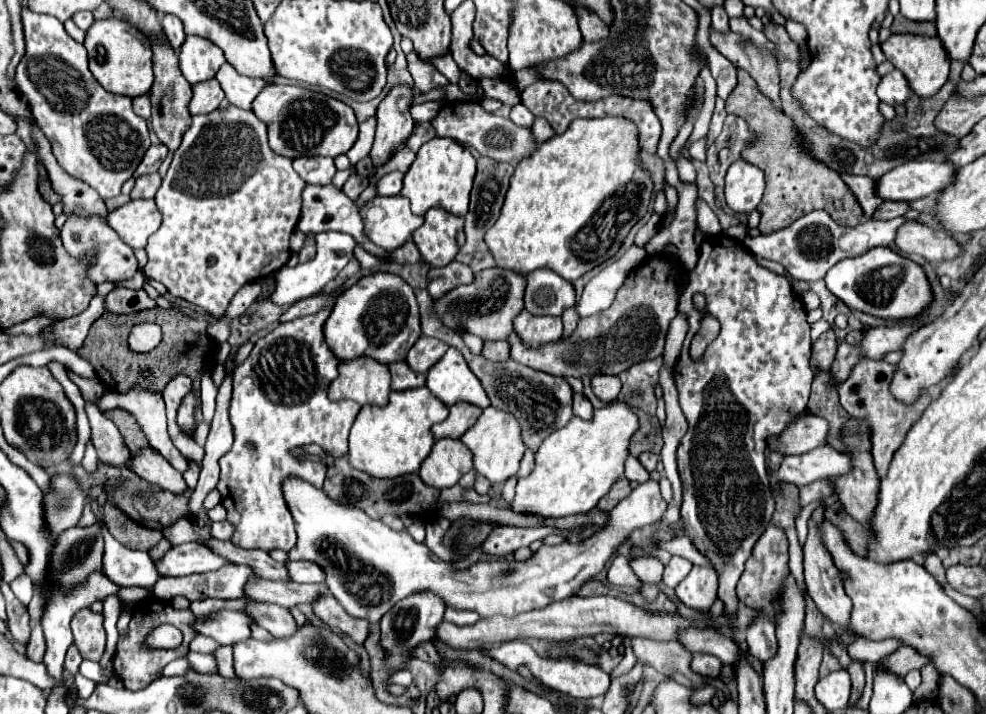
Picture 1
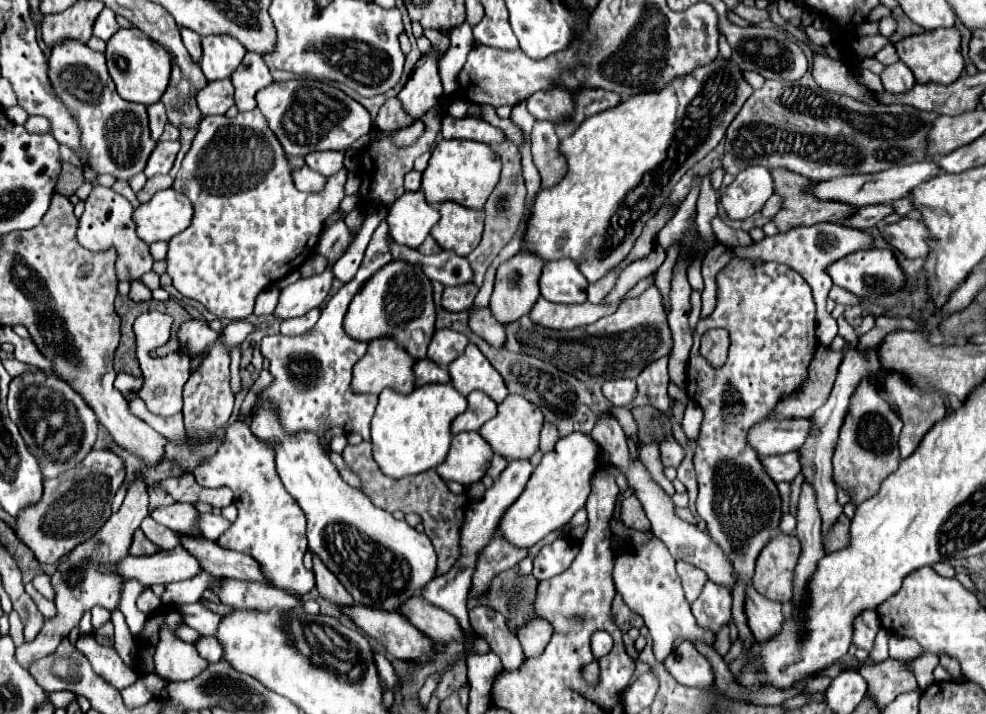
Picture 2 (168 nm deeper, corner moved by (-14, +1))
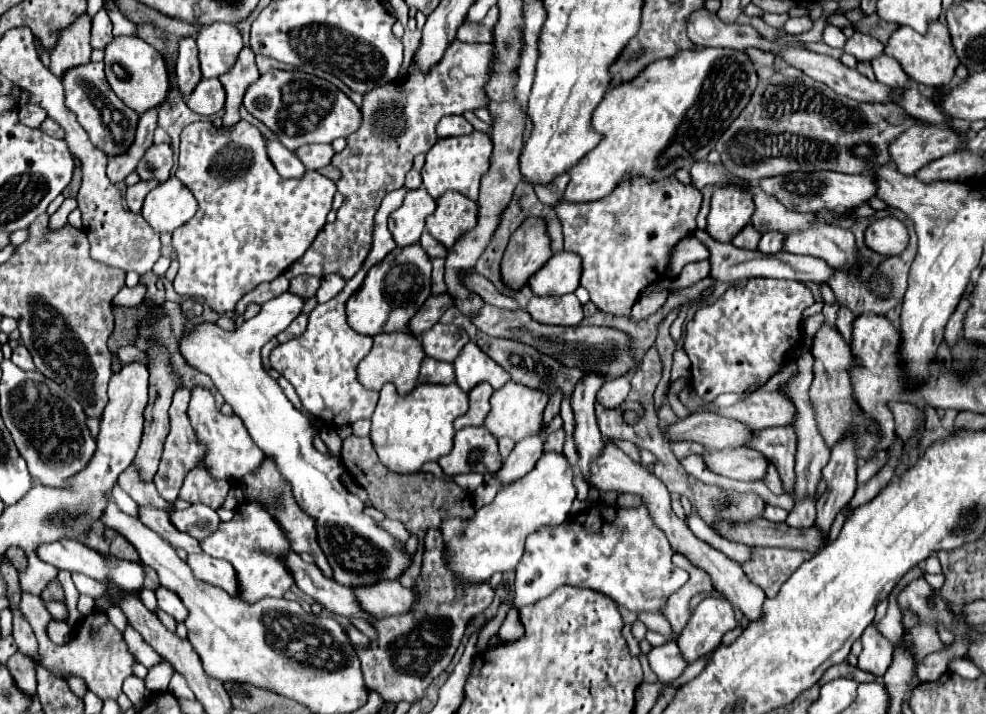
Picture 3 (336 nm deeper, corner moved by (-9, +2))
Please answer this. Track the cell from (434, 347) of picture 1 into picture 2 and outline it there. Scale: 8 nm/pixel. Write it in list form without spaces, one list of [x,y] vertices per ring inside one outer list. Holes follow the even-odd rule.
[[[449,328],[435,330],[433,340],[429,344],[429,350],[427,350],[427,358],[433,360],[437,366],[447,368],[457,356],[463,354],[467,344],[469,344],[469,340],[461,332],[455,332]]]

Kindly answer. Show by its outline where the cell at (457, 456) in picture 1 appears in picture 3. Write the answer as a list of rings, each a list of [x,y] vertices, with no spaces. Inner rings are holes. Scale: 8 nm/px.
[[[466,427],[456,431],[454,449],[440,461],[444,475],[460,473],[496,473],[502,467],[496,437],[484,427]]]

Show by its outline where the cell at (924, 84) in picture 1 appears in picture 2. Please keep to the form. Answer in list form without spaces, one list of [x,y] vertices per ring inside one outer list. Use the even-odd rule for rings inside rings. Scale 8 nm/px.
[[[937,28],[917,36],[907,36],[895,44],[899,60],[911,68],[917,82],[939,82],[951,84],[961,76],[965,62],[961,56],[961,34],[957,28]]]

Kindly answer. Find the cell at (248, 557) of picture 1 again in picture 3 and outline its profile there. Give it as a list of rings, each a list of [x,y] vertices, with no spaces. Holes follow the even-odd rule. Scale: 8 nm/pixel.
[[[130,465],[124,473],[120,473],[118,477],[118,483],[120,487],[138,503],[138,505],[154,505],[154,507],[160,507],[160,509],[166,509],[168,513],[172,511],[170,509],[170,503],[164,501],[162,497],[158,497],[158,491],[156,491],[156,485],[150,481],[142,481],[142,477],[138,477],[138,469],[134,469],[134,465]]]

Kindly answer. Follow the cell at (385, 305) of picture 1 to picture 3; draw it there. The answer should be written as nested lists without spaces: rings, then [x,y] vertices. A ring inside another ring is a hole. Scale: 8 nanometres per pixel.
[[[420,243],[408,247],[396,247],[384,261],[374,265],[362,287],[348,299],[346,315],[350,327],[364,335],[378,335],[378,333],[392,333],[392,331],[406,331],[410,317],[422,307],[422,303],[430,297],[430,273],[432,261]]]

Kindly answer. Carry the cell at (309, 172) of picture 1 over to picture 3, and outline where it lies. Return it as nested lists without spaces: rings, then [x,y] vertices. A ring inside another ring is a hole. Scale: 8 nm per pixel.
[[[314,143],[314,145],[302,145],[300,149],[294,151],[296,157],[304,163],[306,169],[322,169],[326,165],[330,165],[334,149],[332,145],[322,145],[322,143]]]

